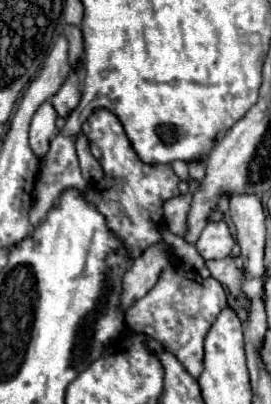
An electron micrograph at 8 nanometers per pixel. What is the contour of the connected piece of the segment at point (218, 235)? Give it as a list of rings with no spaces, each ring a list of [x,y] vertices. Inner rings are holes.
[[[209,221],[195,247],[203,259],[225,259],[235,245],[227,221]]]

